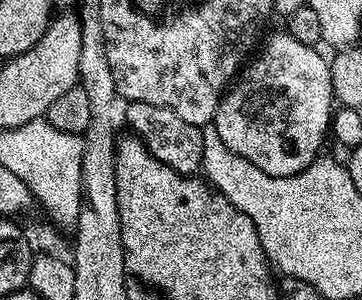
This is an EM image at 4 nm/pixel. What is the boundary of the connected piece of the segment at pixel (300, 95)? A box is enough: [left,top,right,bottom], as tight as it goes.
[214,30,334,176]

